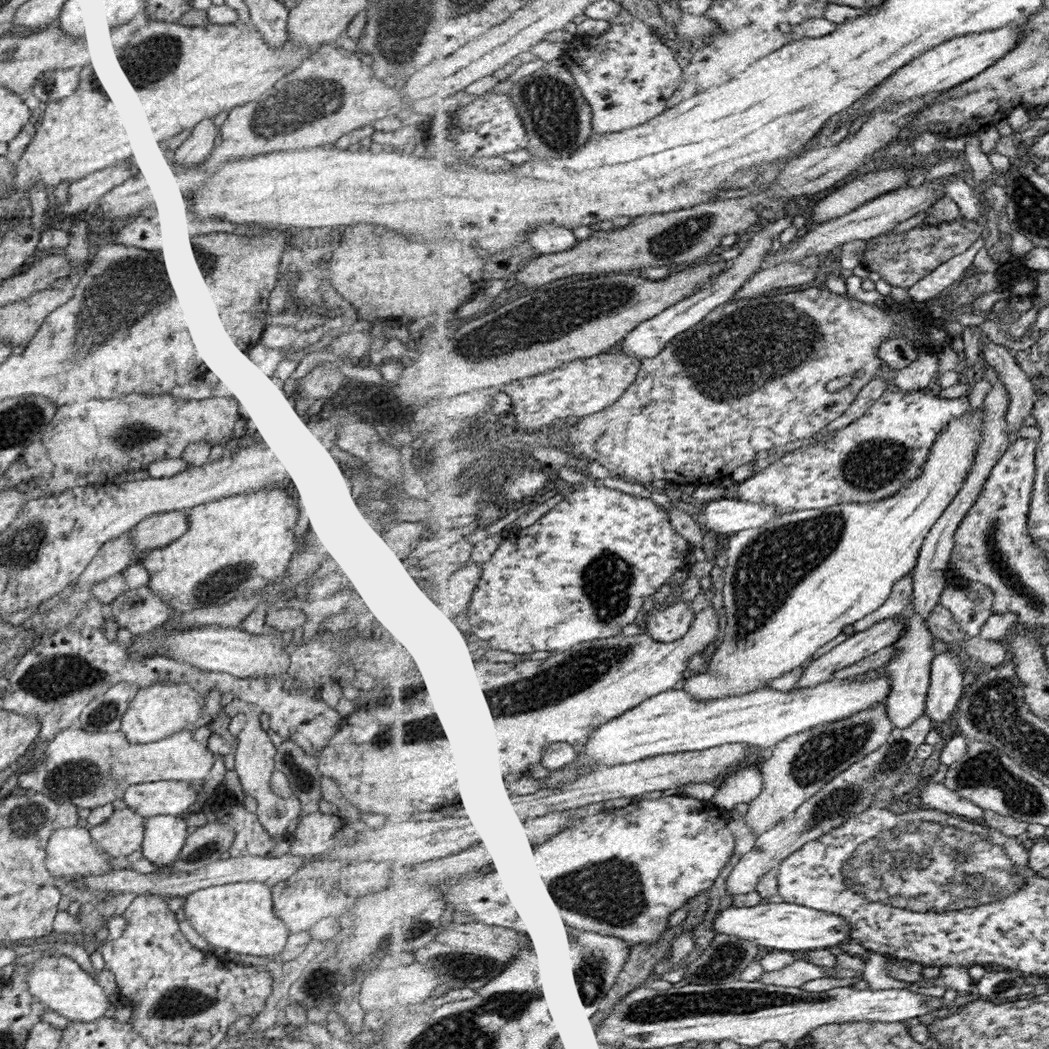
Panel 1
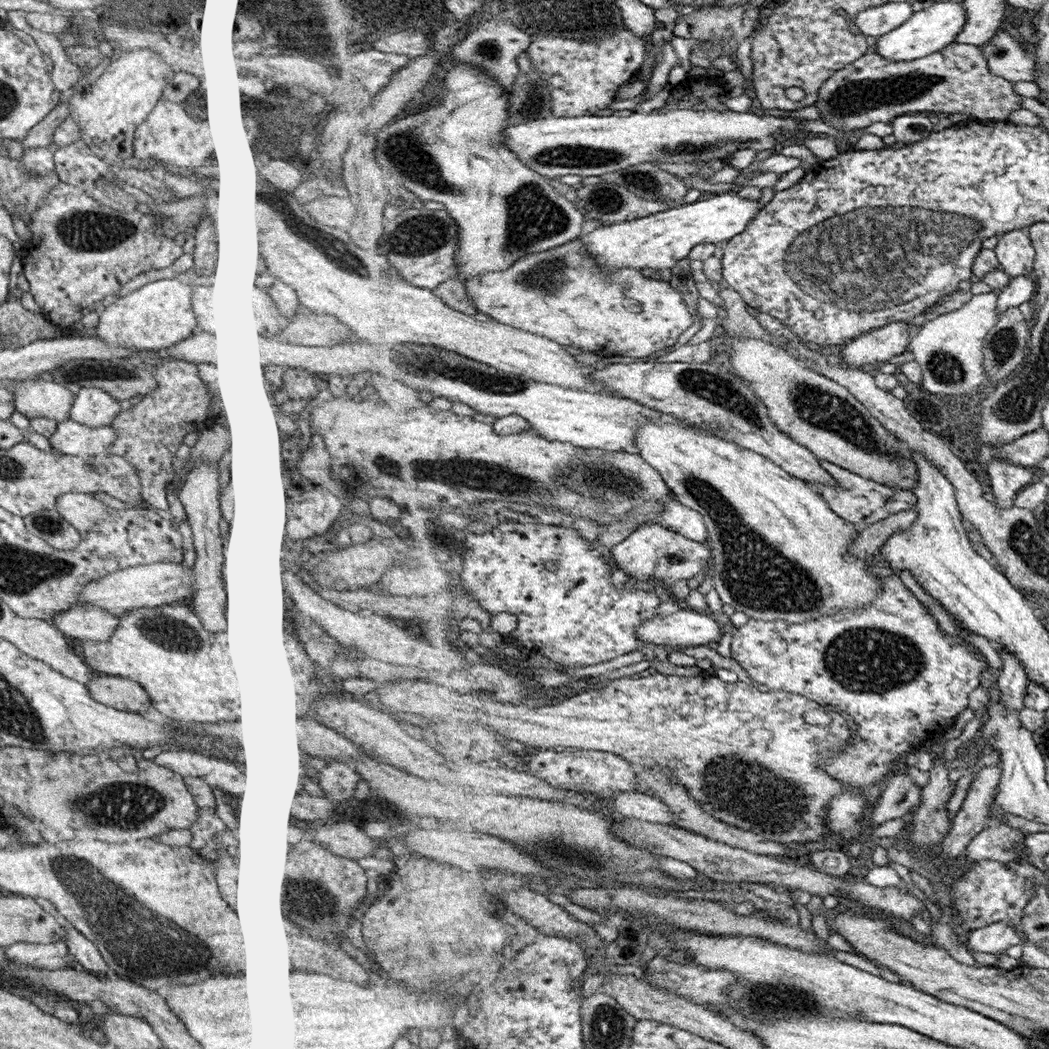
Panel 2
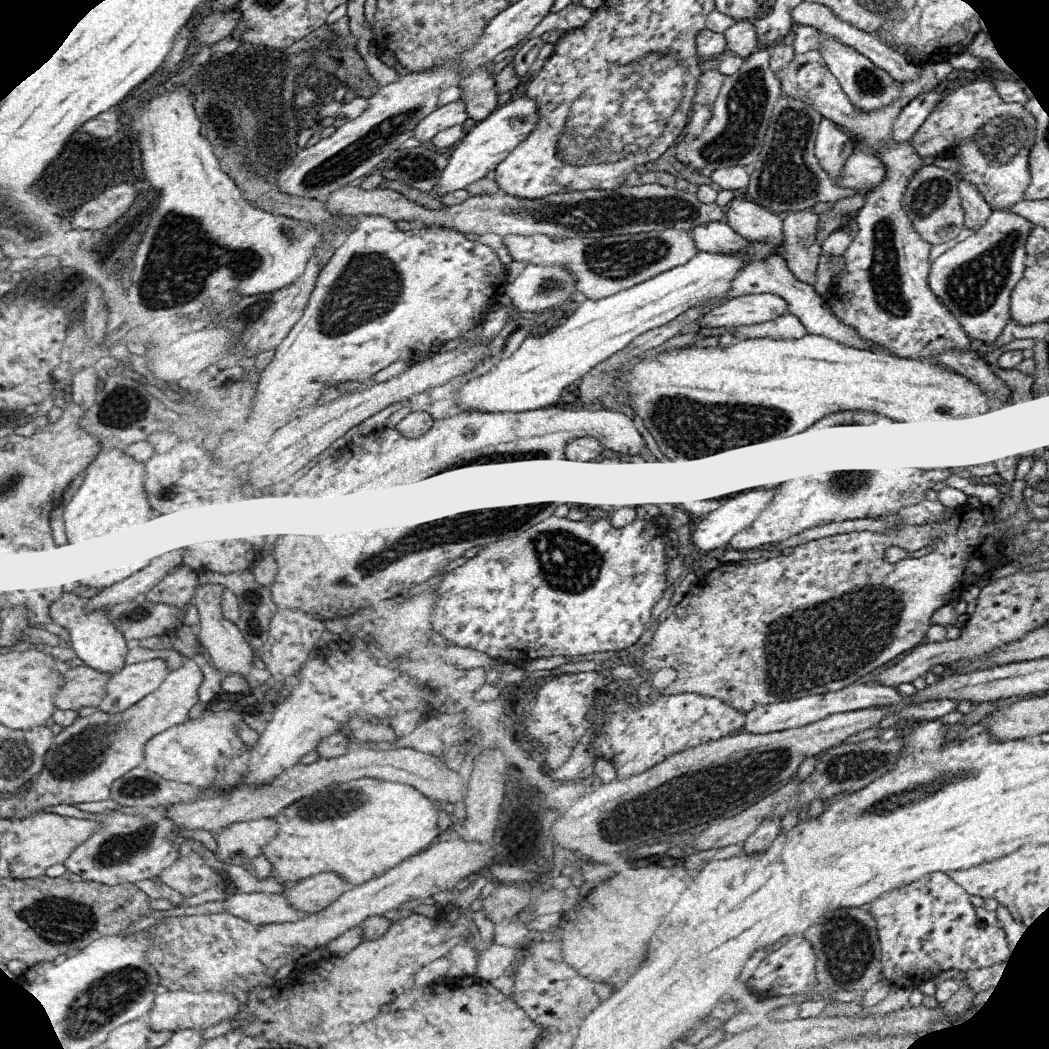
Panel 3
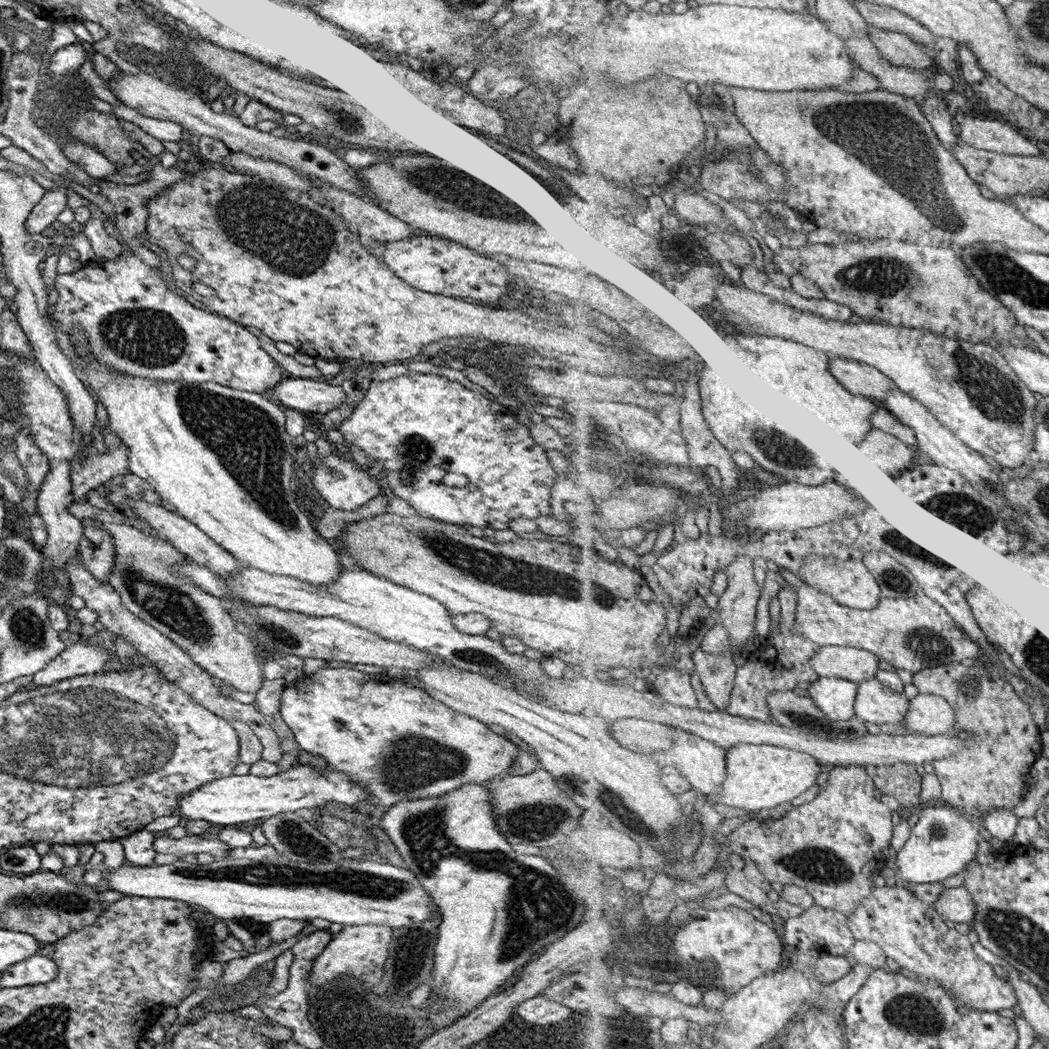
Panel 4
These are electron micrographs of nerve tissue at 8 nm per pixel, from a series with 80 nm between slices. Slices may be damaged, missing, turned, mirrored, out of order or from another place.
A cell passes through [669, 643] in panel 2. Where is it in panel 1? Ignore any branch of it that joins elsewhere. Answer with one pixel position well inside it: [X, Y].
[729, 516]

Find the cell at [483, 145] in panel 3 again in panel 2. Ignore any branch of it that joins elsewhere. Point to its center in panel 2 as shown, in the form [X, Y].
[656, 242]

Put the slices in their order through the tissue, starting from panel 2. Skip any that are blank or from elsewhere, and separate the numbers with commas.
2, 4, 1, 3

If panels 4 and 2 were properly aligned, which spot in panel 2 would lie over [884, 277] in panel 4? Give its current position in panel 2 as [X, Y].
[126, 803]

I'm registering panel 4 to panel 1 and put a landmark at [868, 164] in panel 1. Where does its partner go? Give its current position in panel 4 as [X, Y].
[148, 42]

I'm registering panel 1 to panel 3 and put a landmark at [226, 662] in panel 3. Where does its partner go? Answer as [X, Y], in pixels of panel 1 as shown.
[251, 752]

